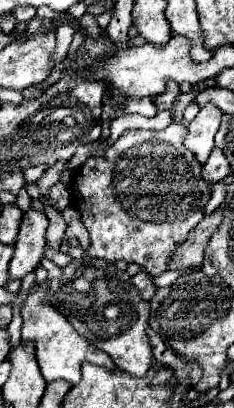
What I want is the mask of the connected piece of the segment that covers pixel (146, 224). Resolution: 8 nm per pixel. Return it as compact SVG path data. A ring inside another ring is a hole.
M177 123L159 131L142 129L126 131L112 147L107 149L103 157L89 159L81 167L81 171L75 173L73 195L81 211L83 225L91 235L89 255L99 257L107 263L115 263L115 261L137 263L145 267L147 273L151 275L161 275L163 271L167 271L169 253L175 251L183 243L183 239L187 239L187 233L203 219L205 201L209 199L209 187L207 187L209 183L201 179L199 161L191 151L183 147L185 135L187 129ZM143 169L147 169L145 185L139 183L143 181L139 179L145 173Z

